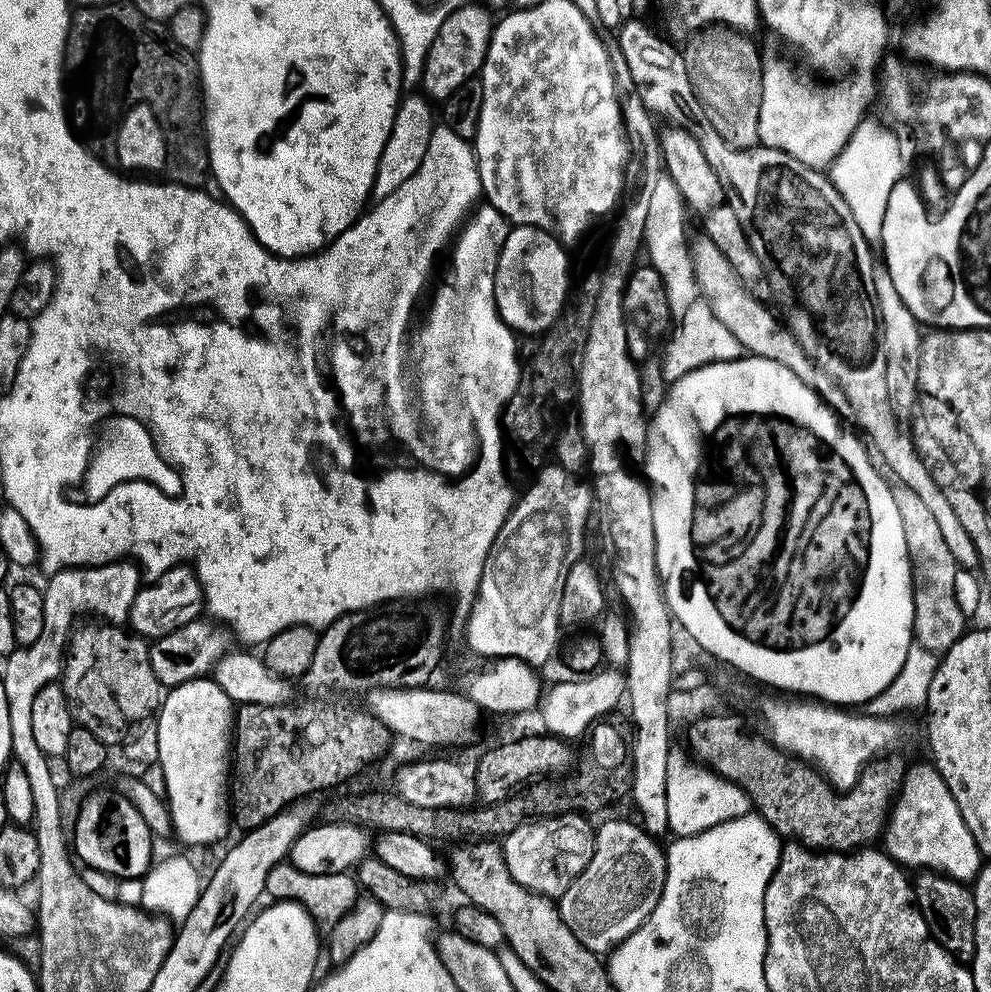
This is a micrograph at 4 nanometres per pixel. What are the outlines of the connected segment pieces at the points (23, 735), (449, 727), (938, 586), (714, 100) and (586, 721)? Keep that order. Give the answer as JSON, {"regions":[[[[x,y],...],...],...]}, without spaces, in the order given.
{"regions":[[[[127,559],[112,560],[108,564],[89,568],[61,568],[60,571],[51,573],[47,579],[48,585],[43,585],[42,588],[42,634],[38,642],[25,648],[18,646],[6,657],[2,676],[2,682],[6,686],[6,702],[10,706],[12,751],[32,780],[34,806],[40,814],[55,810],[56,784],[48,769],[49,757],[38,750],[38,742],[34,742],[34,730],[30,730],[30,706],[34,706],[34,697],[44,684],[51,684],[59,677],[68,637],[72,635],[77,623],[76,616],[83,612],[97,612],[101,621],[123,625],[128,619],[130,606],[142,587],[142,576],[137,565]]],[[[433,686],[422,688],[380,688],[367,693],[367,711],[392,729],[397,737],[417,740],[420,744],[456,744],[472,732],[478,707],[459,691],[439,692]]],[[[875,446],[868,448],[870,462],[878,470],[878,474],[890,486],[890,495],[894,498],[894,507],[898,509],[898,515],[902,521],[902,534],[906,537],[906,554],[912,571],[912,597],[914,598],[914,622],[912,623],[912,634],[917,645],[926,651],[935,654],[947,652],[958,638],[966,631],[966,617],[958,606],[955,598],[954,576],[958,569],[956,559],[950,554],[950,546],[938,527],[928,507],[922,503],[922,497],[915,492],[886,462],[882,450]]],[[[715,24],[695,32],[685,41],[681,51],[695,100],[702,107],[710,126],[721,135],[724,142],[736,149],[753,148],[759,143],[758,110],[761,108],[764,60],[752,41],[749,35]]],[[[596,670],[583,678],[572,678],[576,680],[564,680],[556,684],[552,689],[545,691],[542,703],[539,705],[538,713],[544,719],[544,724],[549,733],[561,738],[572,738],[568,736],[580,736],[589,731],[616,703],[623,701],[626,696],[626,678],[618,670]]]]}

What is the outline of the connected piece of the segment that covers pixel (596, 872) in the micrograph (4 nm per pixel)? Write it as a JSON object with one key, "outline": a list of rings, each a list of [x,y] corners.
{"outline":[[[608,820],[601,828],[595,829],[596,841],[590,862],[586,862],[586,870],[566,886],[566,890],[558,897],[558,907],[562,914],[562,922],[570,926],[570,934],[582,942],[590,951],[597,954],[611,953],[613,947],[620,944],[654,910],[658,898],[664,889],[664,879],[670,867],[670,860],[664,857],[664,852],[659,848],[657,841],[644,831],[639,823],[631,824],[628,820]]]}

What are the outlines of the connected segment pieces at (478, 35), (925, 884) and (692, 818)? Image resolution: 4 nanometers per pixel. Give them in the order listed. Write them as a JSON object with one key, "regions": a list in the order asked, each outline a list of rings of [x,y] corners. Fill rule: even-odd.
{"regions":[[[[467,2],[455,9],[438,30],[437,37],[429,48],[428,57],[425,58],[422,79],[423,95],[433,101],[455,97],[456,92],[468,79],[475,77],[484,65],[488,53],[488,43],[492,41],[494,16],[483,3],[473,4]]],[[[921,871],[912,884],[912,895],[922,918],[926,922],[929,934],[954,957],[957,962],[970,962],[974,958],[974,898],[967,883],[952,880],[943,872]]],[[[669,751],[666,762],[668,832],[673,837],[693,836],[702,830],[710,830],[710,826],[730,822],[730,818],[744,816],[750,811],[748,796],[737,784],[705,768],[687,751],[684,752]]]]}

